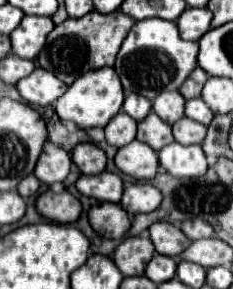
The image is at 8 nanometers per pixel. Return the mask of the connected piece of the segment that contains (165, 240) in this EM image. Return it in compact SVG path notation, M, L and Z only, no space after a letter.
M155 222L149 228L151 240L155 244L155 250L163 256L177 258L189 244L191 240L181 232L181 228L169 224L169 222Z

